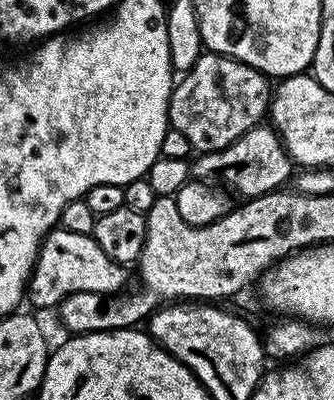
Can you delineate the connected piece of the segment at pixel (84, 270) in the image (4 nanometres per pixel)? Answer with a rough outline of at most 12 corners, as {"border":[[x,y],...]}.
{"border":[[56,227],[39,247],[29,301],[118,293],[127,273],[94,236]]}

